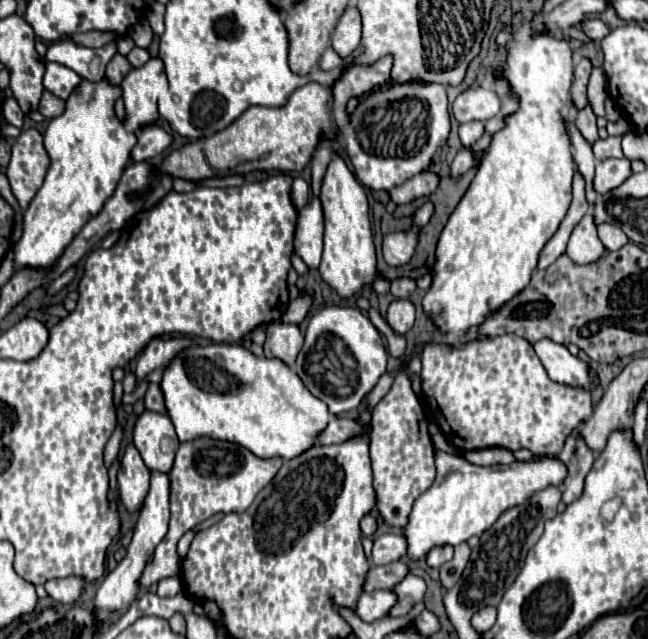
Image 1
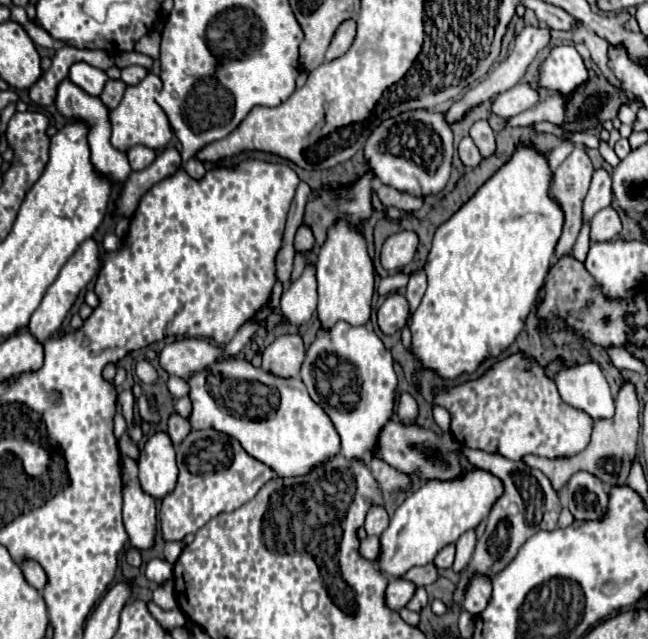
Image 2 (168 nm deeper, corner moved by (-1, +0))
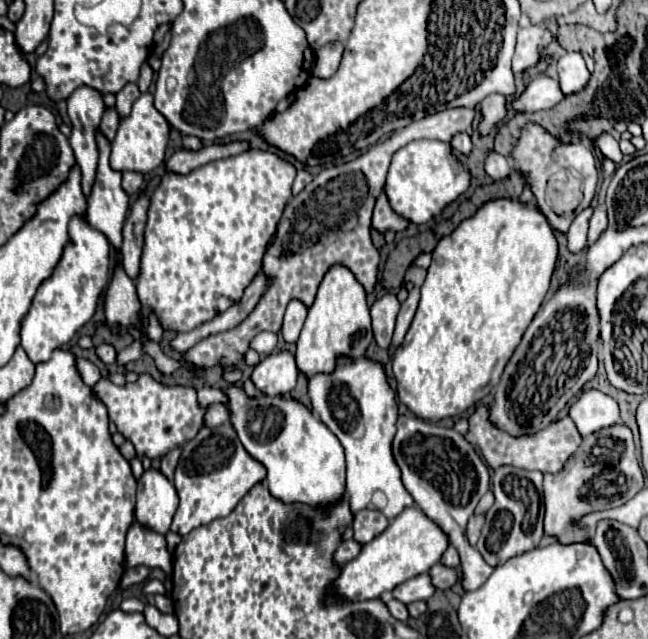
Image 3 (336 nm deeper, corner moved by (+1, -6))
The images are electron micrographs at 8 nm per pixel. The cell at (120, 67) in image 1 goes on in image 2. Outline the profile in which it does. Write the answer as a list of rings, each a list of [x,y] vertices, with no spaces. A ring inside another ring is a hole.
[[[108,81],[106,87],[104,87],[104,95],[100,95],[100,101],[102,101],[110,111],[114,111],[114,109],[118,107],[122,95],[124,95],[124,89],[126,89],[126,85],[124,85],[122,81]]]

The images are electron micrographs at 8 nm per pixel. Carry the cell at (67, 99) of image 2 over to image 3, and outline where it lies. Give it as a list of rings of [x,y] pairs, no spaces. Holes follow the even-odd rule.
[[[98,129],[98,173],[94,179],[94,189],[90,191],[88,197],[88,223],[100,233],[104,233],[114,247],[120,247],[122,225],[128,213],[128,195],[122,189],[122,173],[114,173],[114,169],[110,169],[108,157],[110,157],[110,141],[106,141],[106,137],[102,137],[102,131]]]

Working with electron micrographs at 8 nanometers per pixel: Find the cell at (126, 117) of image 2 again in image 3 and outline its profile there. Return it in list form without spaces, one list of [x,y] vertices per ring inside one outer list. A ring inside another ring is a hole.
[[[142,93],[134,101],[130,115],[120,121],[118,133],[116,133],[114,141],[112,141],[112,155],[110,155],[112,169],[118,169],[118,171],[132,169],[132,171],[140,171],[140,173],[150,173],[158,165],[162,165],[164,153],[166,153],[166,145],[168,145],[170,125],[154,109],[154,103],[152,101],[154,101],[152,93]]]

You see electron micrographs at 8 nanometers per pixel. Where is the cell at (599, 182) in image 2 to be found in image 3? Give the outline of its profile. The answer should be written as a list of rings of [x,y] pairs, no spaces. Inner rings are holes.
[[[594,207],[584,209],[584,211],[574,219],[574,223],[570,225],[570,231],[566,233],[566,237],[568,237],[568,249],[570,249],[572,253],[582,251],[582,249],[586,247],[586,233],[588,233],[590,213],[594,213]]]

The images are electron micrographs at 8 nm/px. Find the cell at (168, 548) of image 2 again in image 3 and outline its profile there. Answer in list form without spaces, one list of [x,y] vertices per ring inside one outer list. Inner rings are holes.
[[[146,469],[138,481],[136,519],[142,525],[166,535],[176,509],[178,495],[174,483],[160,469]]]

